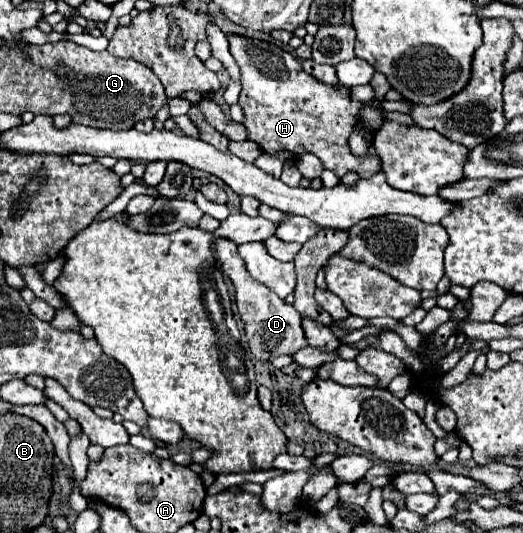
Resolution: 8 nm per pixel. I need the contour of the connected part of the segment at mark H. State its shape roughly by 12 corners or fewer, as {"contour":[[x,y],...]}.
{"contour":[[229,35],[247,139],[337,177],[381,171],[349,135],[367,103],[273,43]]}

